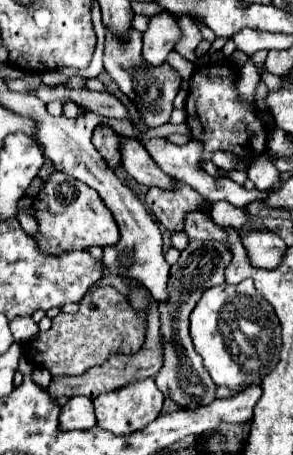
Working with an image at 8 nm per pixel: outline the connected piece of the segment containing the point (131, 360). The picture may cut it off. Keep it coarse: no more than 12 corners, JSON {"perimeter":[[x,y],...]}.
{"perimeter":[[147,295],[145,345],[77,377],[53,379],[53,399],[117,391],[163,367],[159,307]]}

